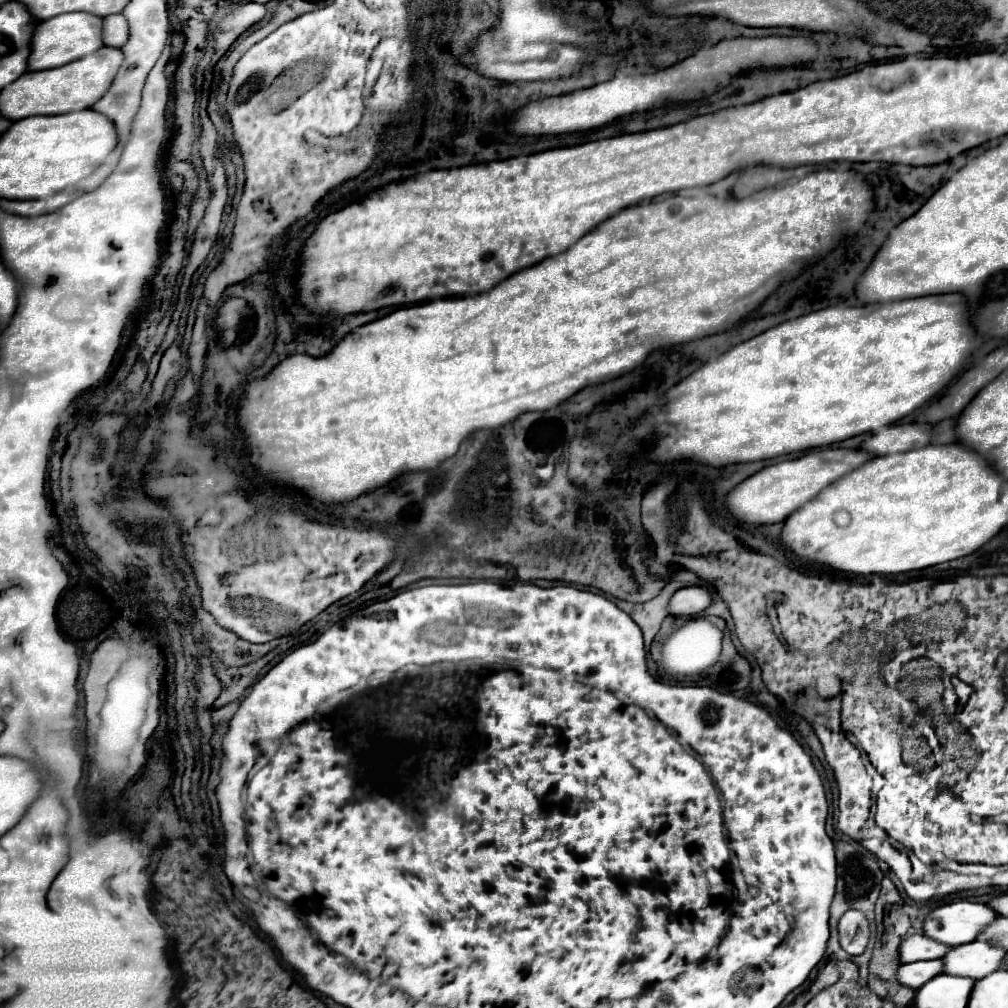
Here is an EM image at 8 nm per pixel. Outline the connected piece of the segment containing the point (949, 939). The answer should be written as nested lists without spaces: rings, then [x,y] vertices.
[[[960,900],[936,908],[924,920],[924,934],[942,944],[960,946],[974,942],[996,918],[998,914],[992,906]]]

